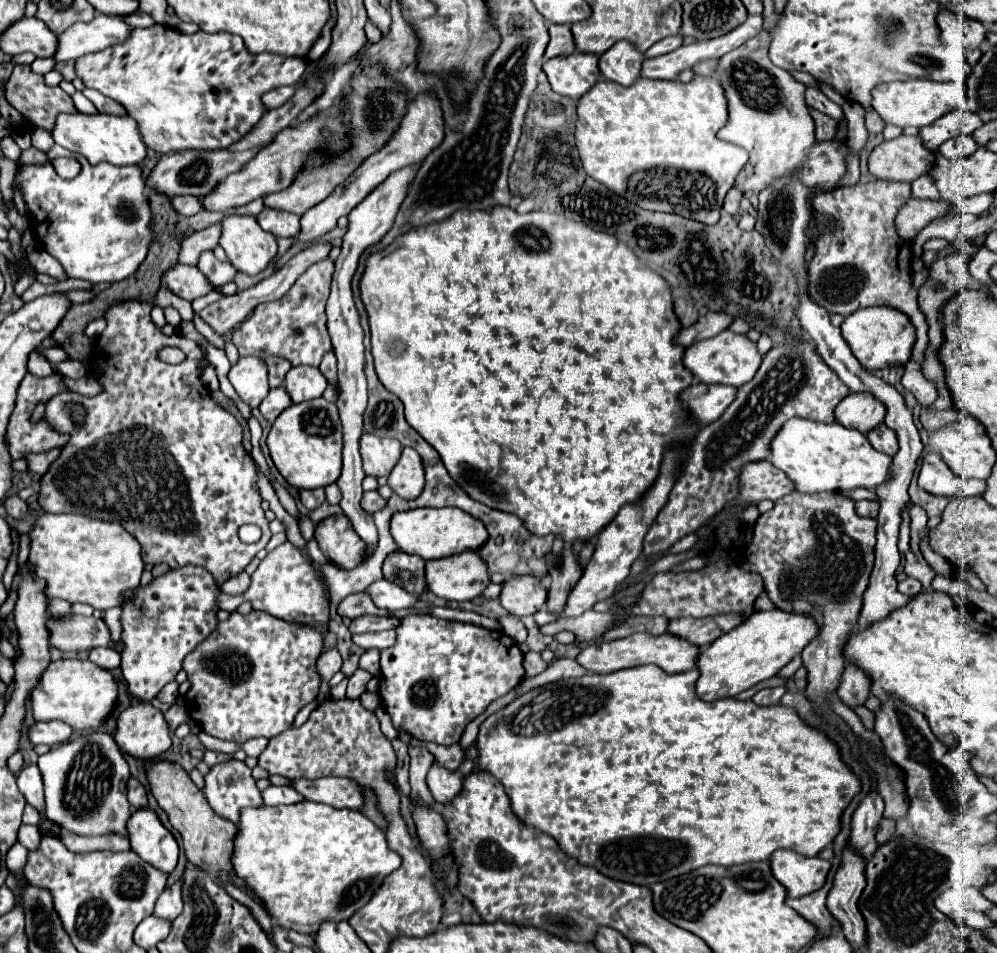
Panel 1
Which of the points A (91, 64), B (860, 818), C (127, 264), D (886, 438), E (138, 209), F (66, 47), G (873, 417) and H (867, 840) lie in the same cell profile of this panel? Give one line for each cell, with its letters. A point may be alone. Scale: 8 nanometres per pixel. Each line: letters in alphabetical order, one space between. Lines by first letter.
A
B H
C E
D
F
G

